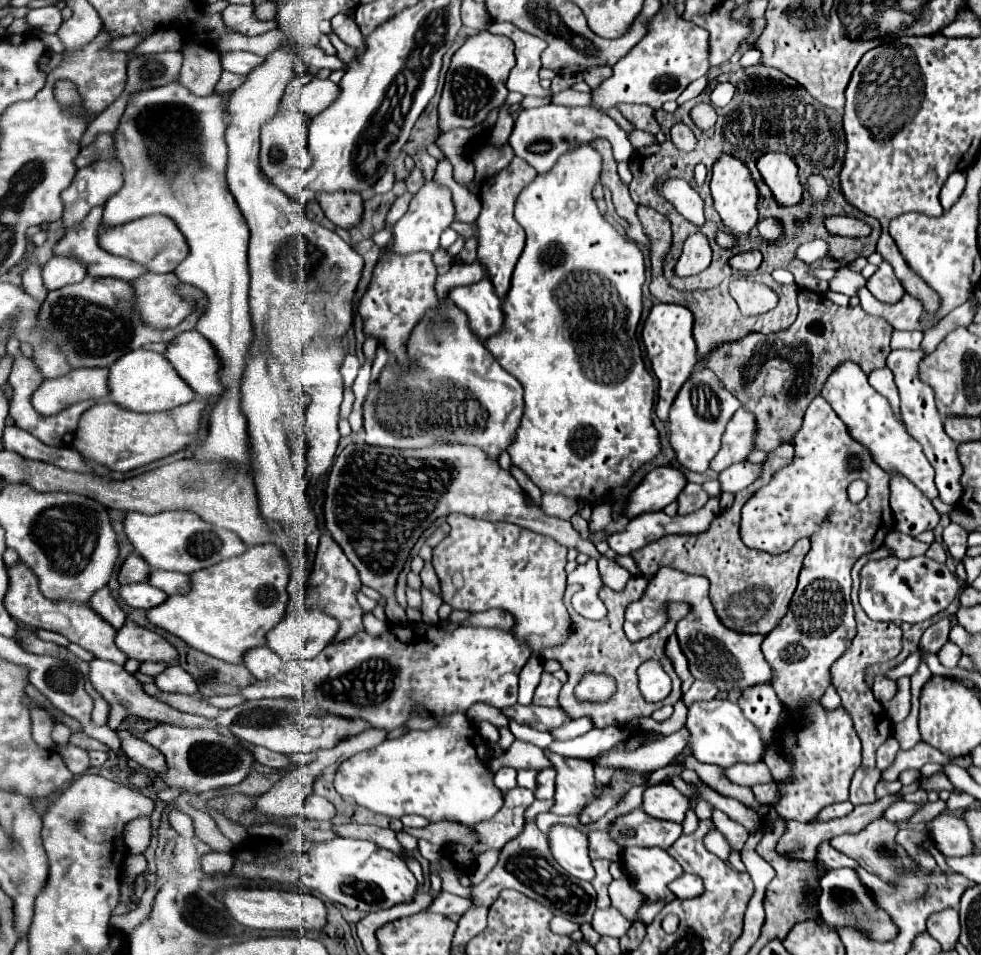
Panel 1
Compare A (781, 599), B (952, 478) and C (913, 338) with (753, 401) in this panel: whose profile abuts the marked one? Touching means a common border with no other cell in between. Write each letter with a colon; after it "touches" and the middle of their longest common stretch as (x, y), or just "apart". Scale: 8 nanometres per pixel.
A: touches (779, 444)
B: touches (887, 356)
C: touches (890, 339)

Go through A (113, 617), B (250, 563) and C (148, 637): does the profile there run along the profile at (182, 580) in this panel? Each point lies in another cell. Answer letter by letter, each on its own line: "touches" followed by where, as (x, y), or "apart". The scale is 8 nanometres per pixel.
A: apart
B: touches (186, 590)
C: apart

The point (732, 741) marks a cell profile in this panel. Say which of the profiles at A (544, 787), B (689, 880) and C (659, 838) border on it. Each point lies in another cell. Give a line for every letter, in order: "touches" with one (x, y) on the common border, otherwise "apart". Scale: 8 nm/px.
A: apart
B: apart
C: apart

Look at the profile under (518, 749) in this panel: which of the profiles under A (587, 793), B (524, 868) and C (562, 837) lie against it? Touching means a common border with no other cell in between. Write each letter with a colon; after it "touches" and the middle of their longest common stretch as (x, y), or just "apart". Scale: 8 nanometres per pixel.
A: touches (549, 759)
B: apart
C: apart

